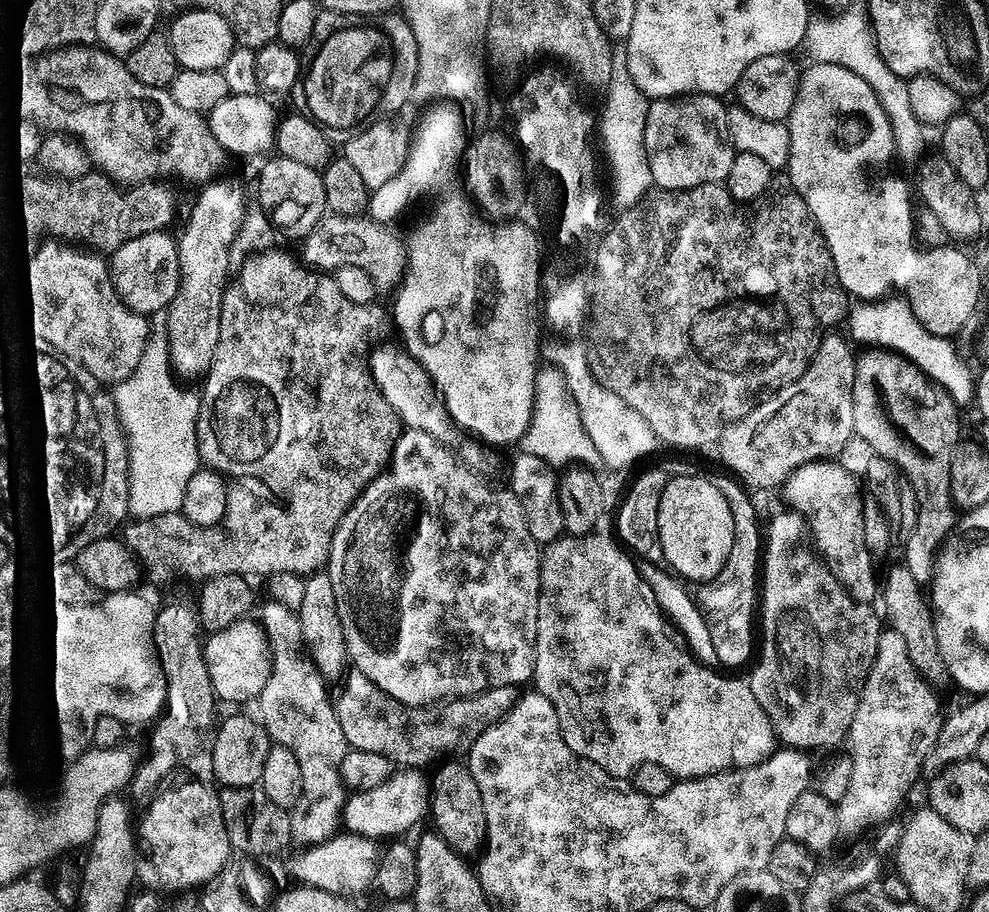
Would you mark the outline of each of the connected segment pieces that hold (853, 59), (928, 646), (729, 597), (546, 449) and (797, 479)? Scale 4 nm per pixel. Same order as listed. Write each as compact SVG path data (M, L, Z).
M844 10L839 14L829 15L832 16L829 20L813 19L808 26L806 48L812 51L813 61L821 64L840 64L866 81L883 104L888 121L892 124L892 140L896 144L896 152L899 155L914 156L924 144L926 128L912 109L912 93L909 85L901 77L895 76L890 66L886 66L886 62L878 54L874 38L866 29L863 13L852 11Z
M896 562L896 565L889 568L885 580L883 577L880 602L884 604L882 610L887 623L888 620L890 622L889 627L901 634L906 643L907 656L914 662L915 668L925 680L934 682L938 676L947 675L947 668L937 646L935 619L925 593L923 596L922 592L922 586L914 581L910 570L903 563Z
M724 474L718 480L722 498L730 505L730 514L734 514L734 546L722 566L722 570L713 580L695 585L694 599L706 624L712 624L711 641L716 640L720 648L720 636L748 636L754 628L752 619L758 616L758 577L762 572L762 528L756 525L756 508L749 493L731 475Z
M559 370L539 371L536 377L535 406L531 426L520 441L522 452L534 454L555 468L582 458L593 459L591 444L580 422L578 408L566 388L564 375Z
M817 462L806 464L799 472L793 474L782 486L782 493L789 500L795 511L804 515L808 522L811 539L818 549L821 557L826 561L832 573L837 576L844 589L851 594L859 604L872 604L878 596L878 576L872 569L873 553L868 551L864 535L862 534L862 514L860 513L860 501L862 492L856 489L856 480L843 468L840 462Z

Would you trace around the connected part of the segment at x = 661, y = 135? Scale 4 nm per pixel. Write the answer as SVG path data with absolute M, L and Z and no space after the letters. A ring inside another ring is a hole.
M689 94L656 98L648 105L644 145L653 185L666 192L682 192L703 184L727 181L734 149L726 135L728 108L719 96Z

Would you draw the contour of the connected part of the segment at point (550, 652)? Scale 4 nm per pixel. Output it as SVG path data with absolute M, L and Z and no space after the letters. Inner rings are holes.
M590 534L585 538L562 538L545 547L540 562L540 597L538 598L538 619L536 619L536 670L534 673L535 691L541 692L554 706L562 730L562 738L576 756L594 762L606 774L617 780L628 780L640 764L654 762L666 766L673 778L690 780L698 776L713 776L719 772L730 772L733 768L749 768L761 764L772 755L777 747L776 733L766 718L758 698L754 698L752 685L747 679L739 680L736 674L725 674L715 667L708 667L693 656L684 636L665 616L647 582L637 568L637 561L615 539L599 540L599 535Z

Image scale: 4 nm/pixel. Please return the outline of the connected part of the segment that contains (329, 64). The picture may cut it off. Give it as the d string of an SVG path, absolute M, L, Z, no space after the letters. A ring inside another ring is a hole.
M353 26L338 30L316 49L316 57L309 68L307 65L302 80L304 100L310 107L316 108L316 123L328 130L355 129L363 125L373 115L371 112L379 109L383 90L397 67L387 34L376 28Z

